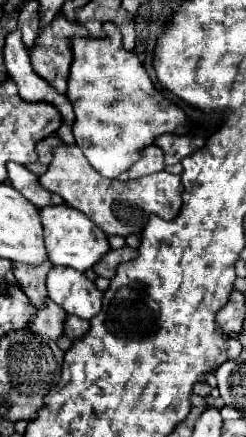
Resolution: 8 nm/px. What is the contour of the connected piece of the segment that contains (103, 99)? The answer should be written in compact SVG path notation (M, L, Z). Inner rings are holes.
M105 23L107 37L75 37L73 69L69 73L67 97L75 109L73 135L85 157L101 175L117 179L141 155L141 149L155 143L163 133L183 135L189 131L187 115L181 107L163 97L151 83L143 63L123 49L117 25Z

